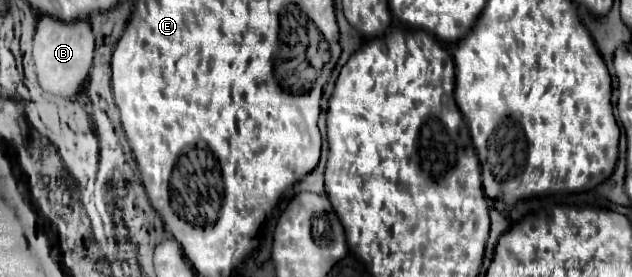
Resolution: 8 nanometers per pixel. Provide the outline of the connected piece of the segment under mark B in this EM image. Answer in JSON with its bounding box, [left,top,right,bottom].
[32,17,94,97]

